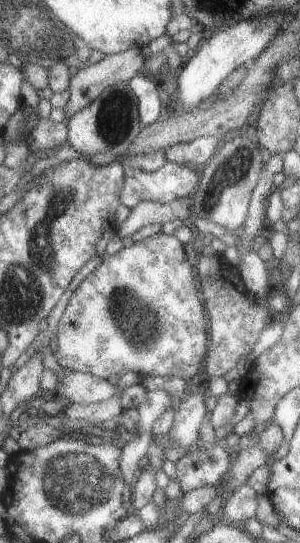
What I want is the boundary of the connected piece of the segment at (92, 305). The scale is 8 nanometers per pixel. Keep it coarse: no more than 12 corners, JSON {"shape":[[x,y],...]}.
{"shape":[[160,230],[86,272],[61,368],[188,382],[207,322]]}

